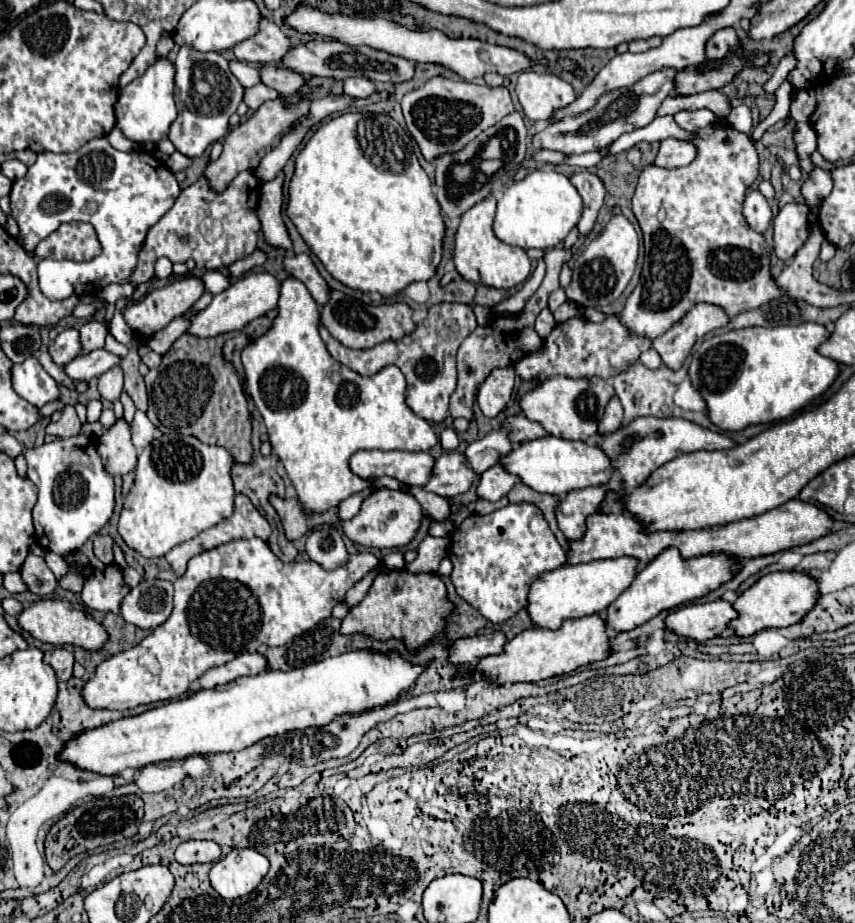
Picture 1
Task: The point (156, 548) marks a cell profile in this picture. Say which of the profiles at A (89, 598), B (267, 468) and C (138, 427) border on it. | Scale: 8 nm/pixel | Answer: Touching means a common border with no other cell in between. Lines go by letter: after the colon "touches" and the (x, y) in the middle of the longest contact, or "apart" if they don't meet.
A: apart
B: touches (230, 478)
C: touches (149, 443)

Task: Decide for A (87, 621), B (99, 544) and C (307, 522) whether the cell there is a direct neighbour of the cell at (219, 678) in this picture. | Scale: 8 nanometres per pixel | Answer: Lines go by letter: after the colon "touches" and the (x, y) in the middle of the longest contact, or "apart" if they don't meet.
A: apart
B: apart
C: apart

